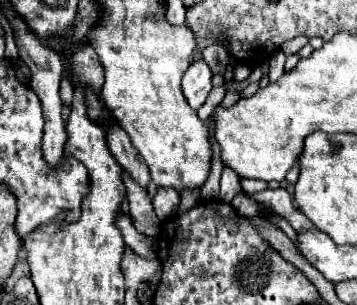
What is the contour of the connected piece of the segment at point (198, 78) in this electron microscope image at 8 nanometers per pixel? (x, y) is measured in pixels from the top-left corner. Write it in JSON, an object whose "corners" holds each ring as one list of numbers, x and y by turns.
{"corners":[[194,61,182,77,182,93,190,107,198,111,212,89,212,69,206,61]]}

